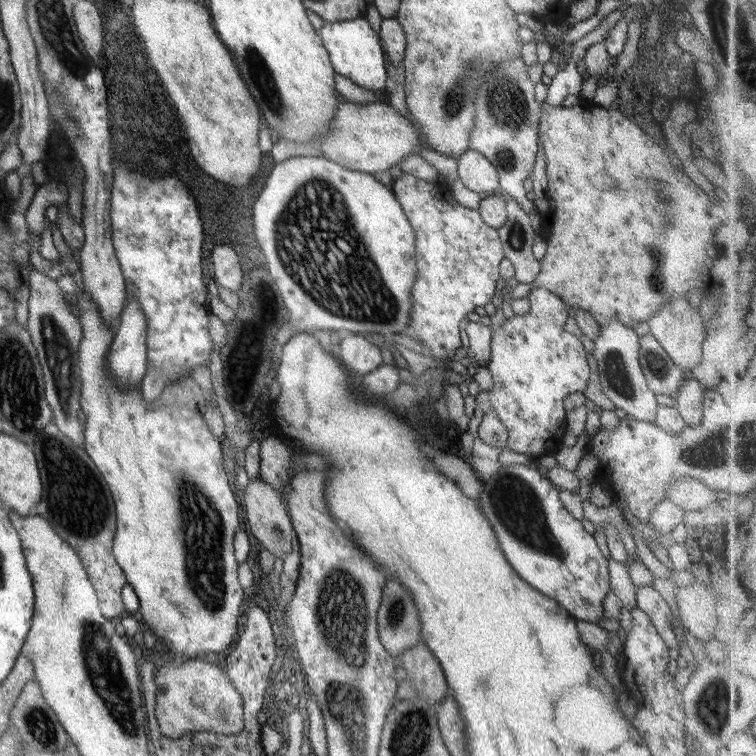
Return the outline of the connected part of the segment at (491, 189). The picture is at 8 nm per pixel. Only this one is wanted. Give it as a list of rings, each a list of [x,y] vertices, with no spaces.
[[[468,149],[457,161],[458,178],[472,192],[482,194],[499,192],[499,176],[496,167],[480,152]]]

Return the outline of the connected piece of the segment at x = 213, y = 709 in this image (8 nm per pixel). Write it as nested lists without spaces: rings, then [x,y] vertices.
[[[197,657],[186,661],[173,660],[161,664],[156,672],[156,720],[160,732],[176,742],[184,734],[210,731],[236,735],[244,729],[243,700],[228,674],[210,662]]]

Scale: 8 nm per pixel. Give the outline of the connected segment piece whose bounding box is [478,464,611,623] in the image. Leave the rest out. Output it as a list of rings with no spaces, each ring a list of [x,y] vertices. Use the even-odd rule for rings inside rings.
[[[511,464],[503,465],[498,474],[485,480],[483,492],[478,497],[481,510],[492,524],[512,568],[532,588],[559,602],[574,619],[597,623],[604,618],[604,599],[611,590],[609,562],[600,552],[593,535],[562,504],[559,492],[535,466]]]

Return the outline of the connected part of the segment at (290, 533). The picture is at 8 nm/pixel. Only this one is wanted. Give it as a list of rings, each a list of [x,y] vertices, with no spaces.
[[[260,476],[250,480],[244,492],[244,506],[246,506],[246,518],[250,524],[250,532],[260,540],[263,549],[268,549],[274,557],[284,558],[286,553],[294,550],[296,533],[293,529],[289,514],[287,513],[283,497],[274,490]]]

